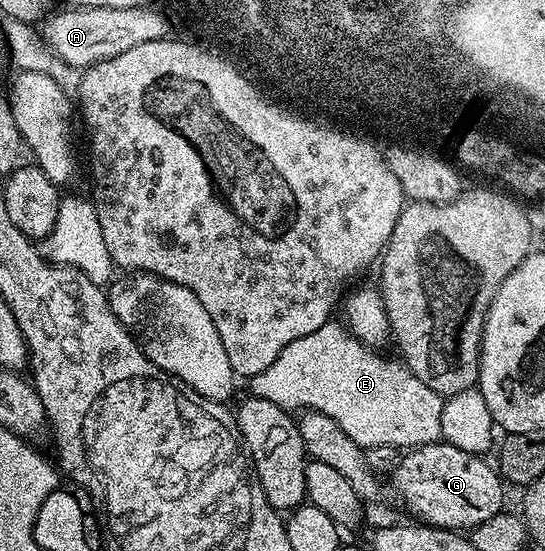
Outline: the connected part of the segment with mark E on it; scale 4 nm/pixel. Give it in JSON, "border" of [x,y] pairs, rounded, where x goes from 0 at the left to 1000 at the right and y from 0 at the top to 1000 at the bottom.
{"border":[[[606,583],[561,612],[532,619],[481,677],[461,682],[461,715],[503,728],[503,735],[530,750],[598,750],[670,815],[754,815],[802,802],[809,795],[817,726],[796,706],[774,699],[739,657],[703,652],[690,637],[695,635],[653,613],[637,592],[622,593],[617,583]]]}

